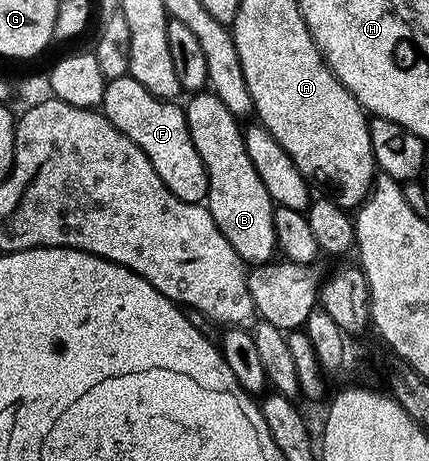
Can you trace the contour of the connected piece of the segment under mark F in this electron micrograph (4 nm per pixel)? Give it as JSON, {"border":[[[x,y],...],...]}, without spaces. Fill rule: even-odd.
{"border":[[[125,76],[107,79],[102,113],[118,132],[124,133],[148,157],[154,172],[158,172],[158,176],[166,184],[166,188],[174,192],[174,196],[178,196],[184,202],[203,203],[208,196],[208,173],[202,164],[202,156],[194,144],[192,133],[188,131],[187,113],[181,107],[179,110],[176,105],[175,101],[154,96],[146,87],[138,84],[138,80]]]}

